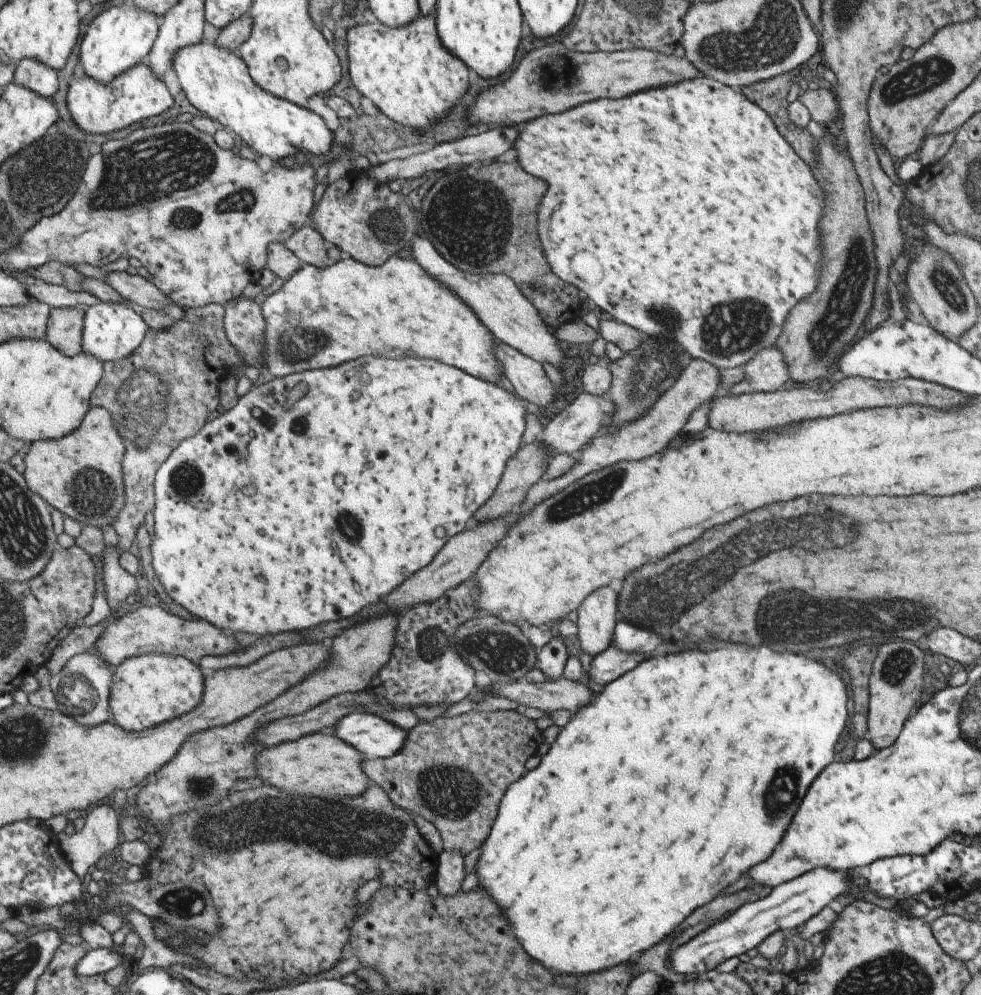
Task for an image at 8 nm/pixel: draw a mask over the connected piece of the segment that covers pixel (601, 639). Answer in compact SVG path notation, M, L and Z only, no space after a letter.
M610 588L592 592L578 611L578 633L581 652L596 658L603 650L612 647L614 628L618 624L618 594Z

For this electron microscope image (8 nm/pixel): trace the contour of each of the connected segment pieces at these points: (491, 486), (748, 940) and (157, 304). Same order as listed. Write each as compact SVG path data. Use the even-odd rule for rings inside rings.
M366 356L366 358L352 360L348 364L336 366L336 368L307 370L306 372L276 377L276 379L266 382L266 384L253 387L247 394L239 398L233 408L225 411L218 418L208 421L194 436L180 441L180 444L168 456L166 462L158 468L154 481L155 505L153 512L155 530L154 536L151 538L150 548L154 572L160 579L160 584L166 590L166 594L184 610L188 610L193 617L206 620L206 622L216 626L216 628L230 630L230 632L236 634L244 632L261 637L279 634L280 632L307 631L319 627L320 624L349 620L362 611L363 608L384 600L388 594L396 590L407 578L428 566L450 538L458 533L462 533L472 524L476 511L494 494L496 487L500 484L506 463L518 452L518 448L520 448L523 442L522 436L524 428L526 428L526 414L526 402L518 395L511 394L501 385L484 382L480 378L474 378L470 374L458 370L458 368L440 364L436 360L420 360L420 358L388 360L388 358L382 358L382 356Z
M816 868L812 872L805 872L802 876L775 886L766 898L751 902L735 910L726 919L706 927L694 938L670 954L670 970L677 974L691 975L710 972L724 961L746 953L750 948L756 948L767 936L774 932L797 928L806 924L830 902L848 890L856 887L850 872L834 872L828 868Z
M112 272L104 278L104 282L114 287L116 292L131 304L140 305L146 309L162 310L172 304L172 300L162 290L158 290L152 282L141 275Z

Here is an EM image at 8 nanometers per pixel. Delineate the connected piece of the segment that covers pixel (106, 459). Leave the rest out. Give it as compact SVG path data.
M90 407L84 420L80 422L80 428L76 428L72 434L56 440L39 440L33 442L32 447L24 458L26 470L23 473L32 492L36 492L53 508L60 510L65 516L69 516L86 526L104 528L112 526L120 510L124 510L126 492L124 492L124 470L122 461L127 449L124 438L120 436L119 428L112 418L112 414L102 407Z

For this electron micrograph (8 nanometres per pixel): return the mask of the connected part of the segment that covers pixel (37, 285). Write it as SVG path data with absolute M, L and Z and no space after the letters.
M42 280L28 284L27 288L30 298L54 308L76 308L82 304L94 306L100 302L96 296L86 291L74 292L64 286L56 286Z

